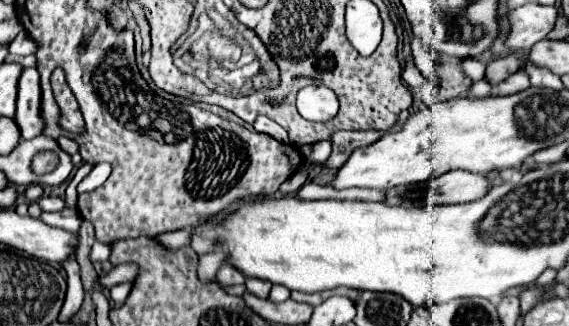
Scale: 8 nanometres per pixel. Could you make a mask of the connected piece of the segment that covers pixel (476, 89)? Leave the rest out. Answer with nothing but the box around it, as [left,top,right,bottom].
[469,79,491,97]

